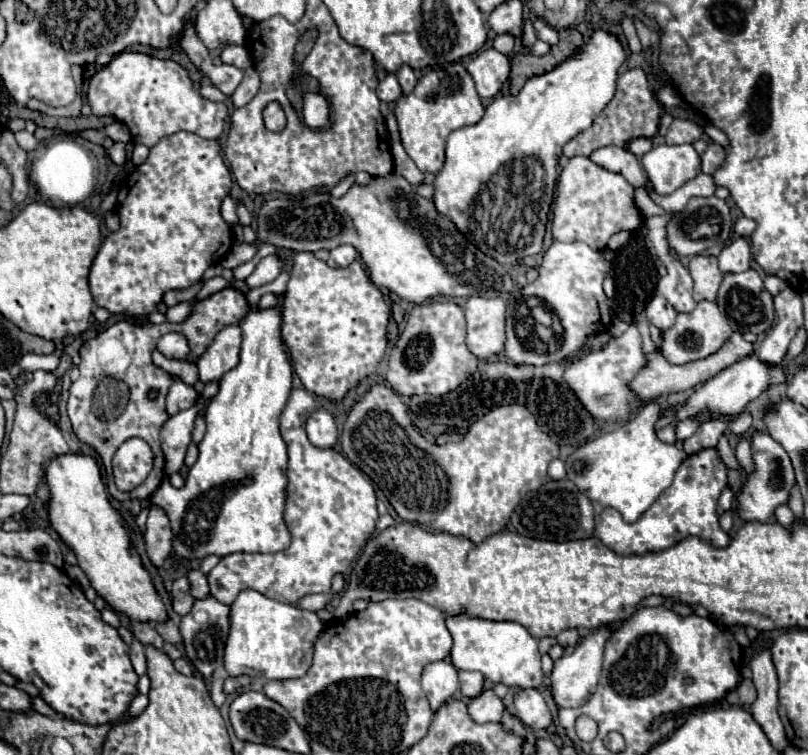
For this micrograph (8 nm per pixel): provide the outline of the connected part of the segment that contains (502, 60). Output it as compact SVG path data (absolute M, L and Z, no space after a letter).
M485 49L473 57L467 71L475 79L479 97L493 99L509 79L509 59L495 49Z

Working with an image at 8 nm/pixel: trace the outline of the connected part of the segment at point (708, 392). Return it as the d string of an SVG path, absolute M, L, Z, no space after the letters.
M749 355L749 357L733 363L731 367L723 369L719 375L715 375L713 379L709 379L705 385L701 385L687 399L685 405L681 405L677 409L669 409L657 421L657 429L665 427L665 425L675 425L677 421L693 417L701 409L709 409L713 415L739 415L749 401L753 401L753 399L757 399L761 395L761 391L767 391L769 387L775 387L775 385L783 385L787 381L789 381L789 375L785 373L783 365L767 365L765 361L759 361L757 355Z

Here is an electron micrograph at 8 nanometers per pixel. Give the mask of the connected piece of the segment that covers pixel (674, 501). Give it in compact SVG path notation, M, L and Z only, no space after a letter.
M703 449L687 457L675 473L671 487L667 487L661 497L645 511L645 515L635 523L625 523L621 513L613 507L605 507L595 519L595 537L603 541L611 551L619 555L645 555L657 553L673 547L685 537L699 537L713 547L727 547L729 535L721 531L719 517L715 513L719 495L727 485L727 467L715 449Z

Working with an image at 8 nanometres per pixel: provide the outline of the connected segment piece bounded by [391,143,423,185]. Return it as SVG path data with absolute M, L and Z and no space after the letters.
M393 143L391 145L391 153L393 153L393 165L395 165L395 173L399 173L401 177L405 177L407 181L411 181L411 185L419 185L423 183L423 173L417 169L417 165L411 161L411 157L405 153L401 143Z

